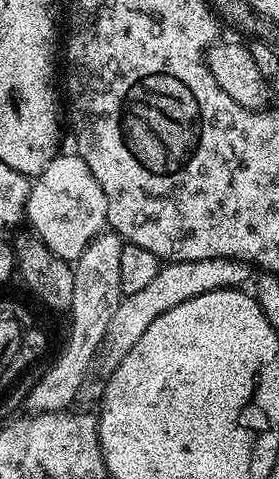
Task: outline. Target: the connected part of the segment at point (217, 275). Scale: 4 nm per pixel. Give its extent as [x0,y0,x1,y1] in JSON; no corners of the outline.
[98,258,253,374]

